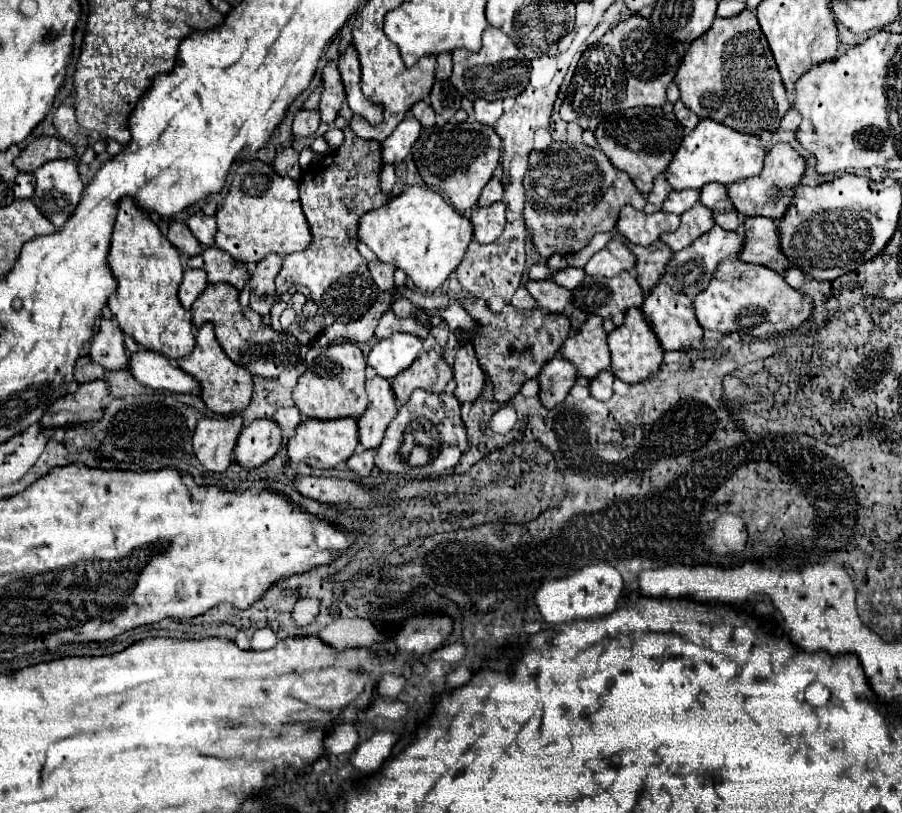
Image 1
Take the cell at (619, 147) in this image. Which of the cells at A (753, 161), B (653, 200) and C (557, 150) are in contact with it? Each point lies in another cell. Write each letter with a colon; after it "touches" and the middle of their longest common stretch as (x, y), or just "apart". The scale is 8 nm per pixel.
A: touches (674, 152)
B: touches (653, 183)
C: touches (621, 170)

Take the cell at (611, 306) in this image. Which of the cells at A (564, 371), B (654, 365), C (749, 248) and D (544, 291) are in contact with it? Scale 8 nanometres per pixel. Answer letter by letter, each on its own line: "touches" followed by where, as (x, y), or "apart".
A: apart
B: touches (625, 314)
C: apart
D: touches (572, 298)

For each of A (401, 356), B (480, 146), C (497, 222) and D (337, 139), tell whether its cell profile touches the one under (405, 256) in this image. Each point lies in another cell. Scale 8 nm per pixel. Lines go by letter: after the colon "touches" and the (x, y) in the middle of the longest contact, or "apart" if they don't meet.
A: apart
B: touches (445, 198)
C: touches (473, 228)
D: apart

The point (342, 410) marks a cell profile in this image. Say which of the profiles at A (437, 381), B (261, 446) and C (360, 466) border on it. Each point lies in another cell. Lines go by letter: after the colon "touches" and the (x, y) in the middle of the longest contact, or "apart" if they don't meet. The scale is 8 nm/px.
A: apart
B: apart
C: apart

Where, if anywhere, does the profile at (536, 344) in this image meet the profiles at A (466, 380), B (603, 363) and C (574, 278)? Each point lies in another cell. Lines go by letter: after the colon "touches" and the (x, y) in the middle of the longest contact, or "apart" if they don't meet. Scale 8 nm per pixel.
A: touches (475, 354)
B: touches (567, 337)
C: apart

